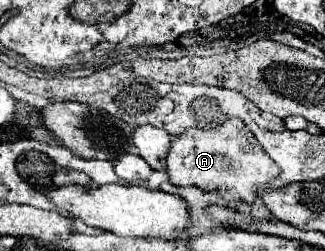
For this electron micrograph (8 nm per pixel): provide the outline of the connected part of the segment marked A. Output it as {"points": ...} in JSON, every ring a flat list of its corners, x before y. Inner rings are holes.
{"points":[[228,118,216,130,192,128,174,138,166,156,166,172,174,186,196,186,204,192,216,192,226,200,242,200,250,206,256,202,256,192,280,174,276,162,262,150,260,142,240,118]]}

